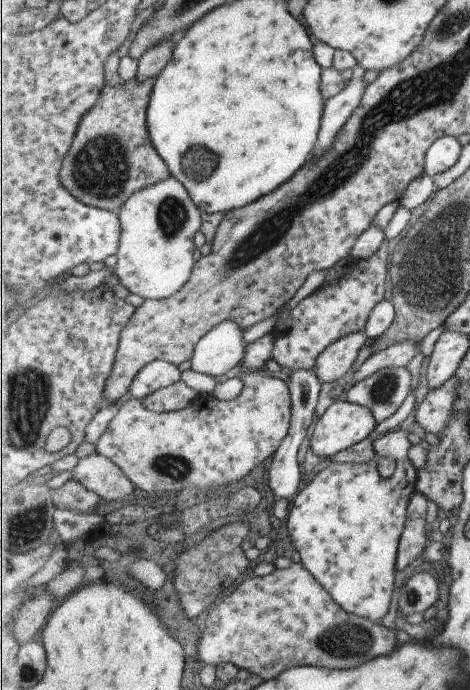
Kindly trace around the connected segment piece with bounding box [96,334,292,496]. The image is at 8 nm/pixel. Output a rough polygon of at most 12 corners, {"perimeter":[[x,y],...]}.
{"perimeter":[[245,345],[230,401],[122,403],[96,442],[136,488],[217,490],[287,438],[289,385]]}

